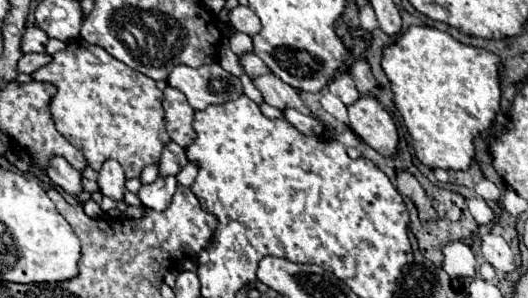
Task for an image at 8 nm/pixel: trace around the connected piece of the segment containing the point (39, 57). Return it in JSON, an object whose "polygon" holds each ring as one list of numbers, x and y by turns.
{"polygon":[[31,53,31,55,23,55,21,57,21,61,17,63,17,71,19,73,27,73,27,75,31,75,33,71,37,71,39,67,43,67,43,65,47,65,51,61,51,57,49,55,45,55,45,53]]}

